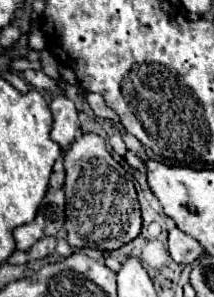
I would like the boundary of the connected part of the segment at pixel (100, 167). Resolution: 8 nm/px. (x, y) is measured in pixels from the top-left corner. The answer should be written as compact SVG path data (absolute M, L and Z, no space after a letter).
M81 134L63 150L65 162L65 194L67 194L67 212L65 212L65 230L67 242L71 246L115 250L131 242L141 232L141 212L131 182L129 172L113 160L105 148L105 140L97 134Z

